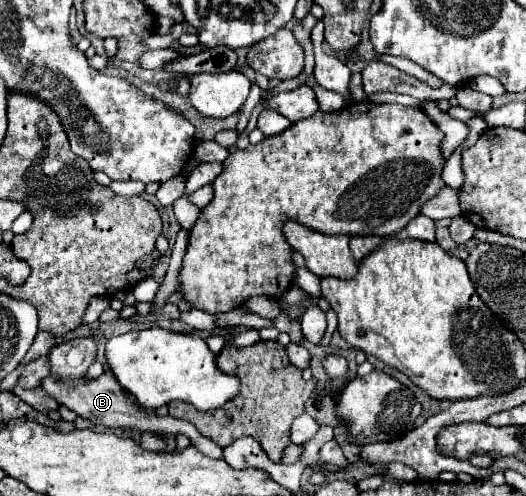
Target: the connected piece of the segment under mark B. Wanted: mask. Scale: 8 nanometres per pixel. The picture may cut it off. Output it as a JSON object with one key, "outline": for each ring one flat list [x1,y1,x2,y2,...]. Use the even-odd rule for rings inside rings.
{"outline":[[74,338,70,342,64,342,64,344,58,344,54,346,50,352,48,352,48,358,50,358,50,364,52,364,52,376,48,376,48,380,44,380,44,390,50,394,50,396,56,396,56,400,60,400,62,406,74,410,78,416,90,420,92,424,100,424,100,426,106,426,106,428,124,428,124,430,130,430,130,432,150,432,150,434,156,434,156,436,178,436,178,434,184,434,190,438,192,446,196,450,200,450,202,454,210,456,210,458,222,458,222,448,204,438,192,422,188,420,178,420,178,418,172,418,172,416,156,416,156,414,148,414,144,412,138,404,134,404,130,400,130,394,120,388,120,384,114,380,114,378,98,378,98,380,90,380,90,382,84,382,84,372,88,370,88,366,96,360,96,342,92,338]]}

